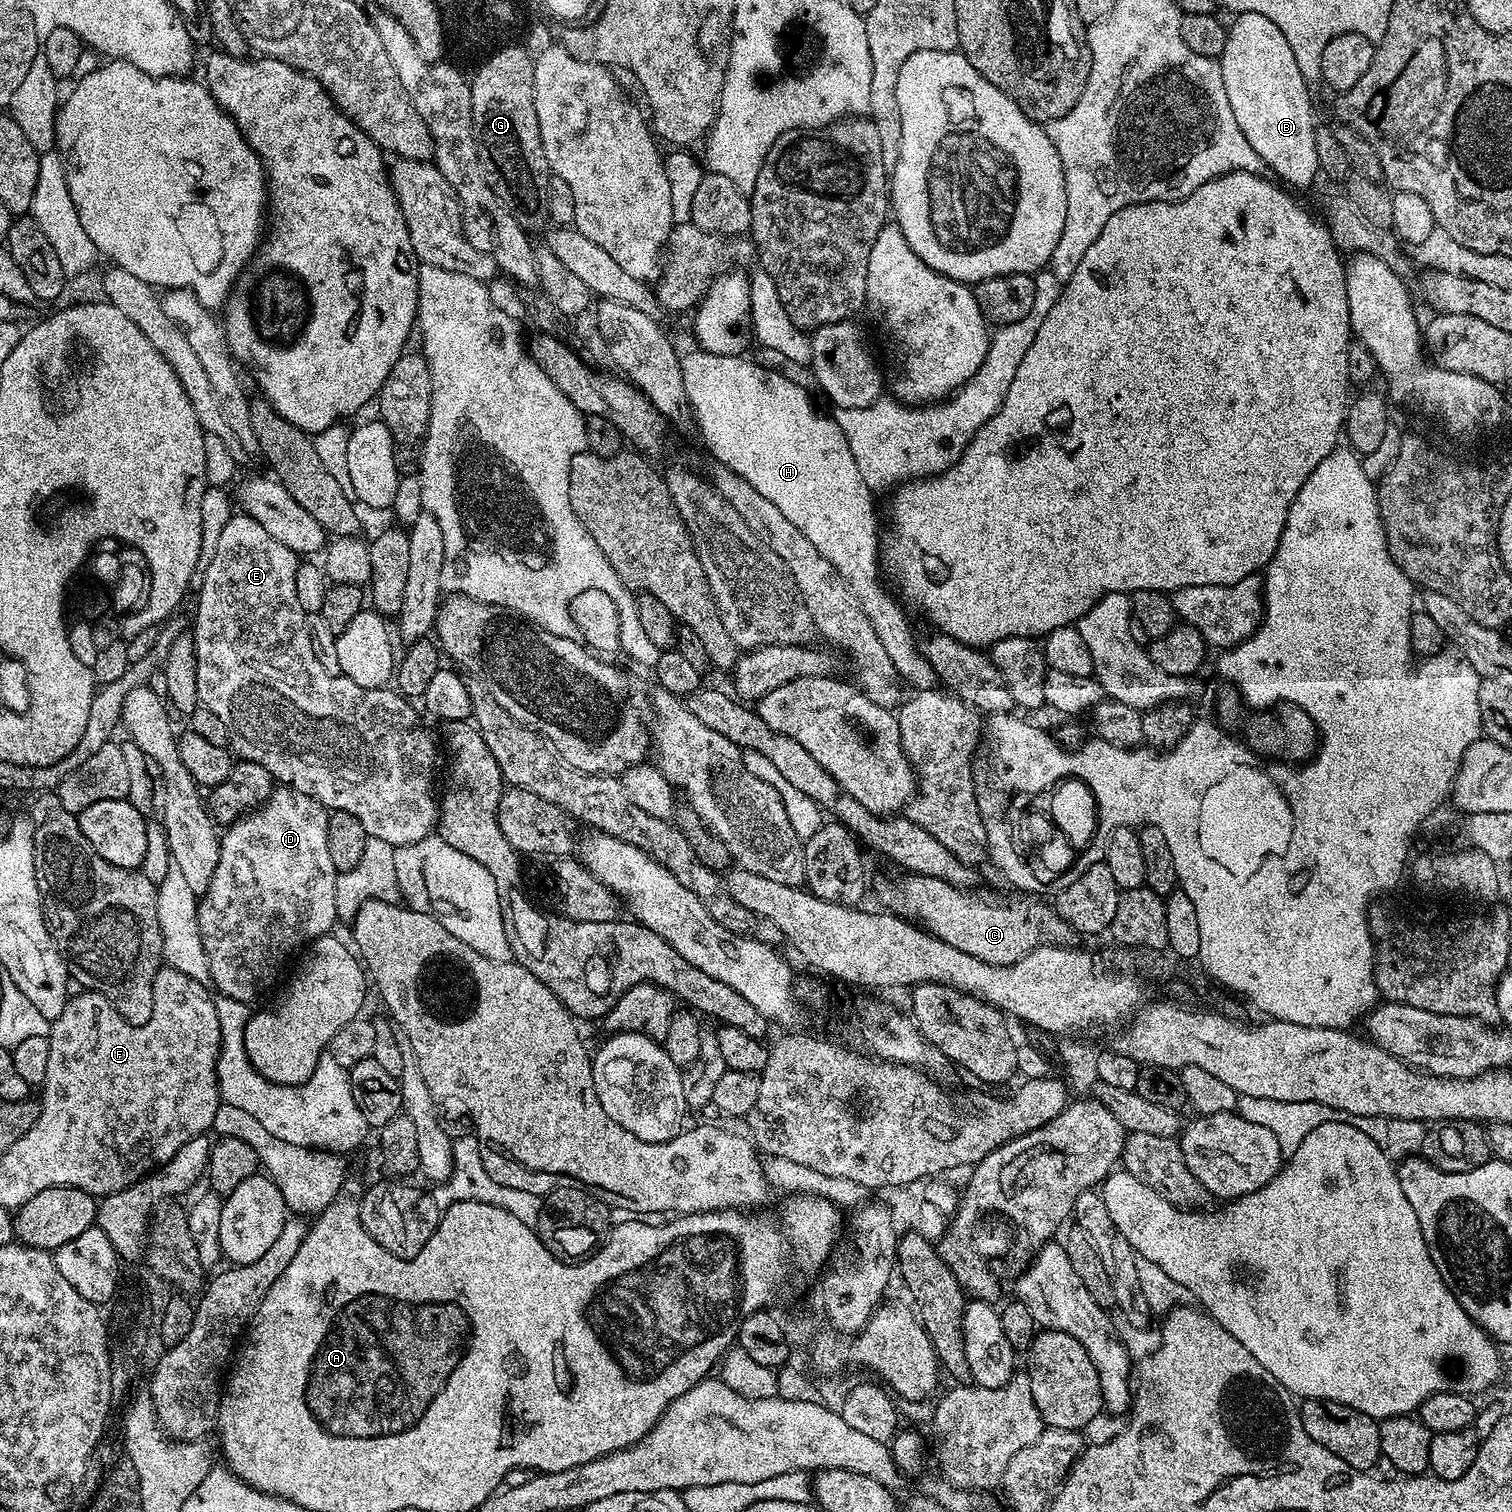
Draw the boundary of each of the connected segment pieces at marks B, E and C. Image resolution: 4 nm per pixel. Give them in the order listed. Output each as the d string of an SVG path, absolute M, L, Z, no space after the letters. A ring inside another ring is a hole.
M1241 12L1233 20L1236 21L1228 28L1226 46L1218 63L1234 119L1242 134L1246 134L1246 142L1254 146L1254 154L1268 164L1273 177L1293 189L1308 188L1321 175L1318 154L1314 151L1317 125L1312 124L1310 85L1302 78L1298 62L1294 62L1294 50L1290 50L1286 34L1270 18Z
M233 514L230 522L218 537L218 546L214 549L214 558L210 558L210 566L206 566L206 574L202 586L198 590L200 596L196 600L196 621L191 621L190 635L193 638L194 654L197 656L197 698L199 703L210 714L218 714L222 722L226 722L232 737L230 748L241 760L258 762L265 770L270 770L273 781L285 788L293 788L310 798L314 798L329 810L354 814L358 822L368 831L369 836L382 838L383 842L392 844L393 848L407 844L422 842L433 835L438 824L438 792L432 789L432 771L436 768L436 744L432 736L420 725L420 716L411 708L409 701L399 691L391 687L364 689L357 682L341 674L333 674L318 662L312 638L308 635L306 615L300 608L295 575L302 563L301 557L290 546L282 546L282 542L258 526L254 518L243 514Z
M896 874L900 876L884 876L876 884L876 900L881 909L886 912L891 912L894 916L900 916L904 920L910 920L915 922L924 931L932 933L932 935L938 937L942 942L946 942L950 946L954 946L954 950L962 950L962 954L970 954L974 958L978 958L982 962L990 962L991 964L997 964L998 966L1006 966L1007 964L1013 964L1018 962L1026 954L1030 954L1035 948L1041 947L1043 944L1055 944L1057 946L1068 946L1073 943L1074 933L1070 925L1063 920L1062 917L1056 913L1055 907L1048 906L1048 909L1044 909L1042 905L1035 904L1035 899L1032 898L1016 898L1020 900L1012 900L1008 904L1008 908L1003 908L1000 904L991 904L988 900L975 900L972 894L969 894L963 888L955 888L950 886L946 882L942 882L938 878L930 878L929 876L914 876L911 874Z

